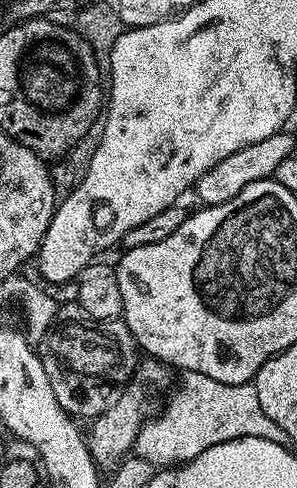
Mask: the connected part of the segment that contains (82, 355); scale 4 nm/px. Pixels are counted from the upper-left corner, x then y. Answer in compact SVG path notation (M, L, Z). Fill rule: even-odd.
M57 320L39 342L38 352L46 379L54 387L54 399L73 418L95 419L112 406L117 392L132 380L138 364L138 346L123 320L79 320Z

